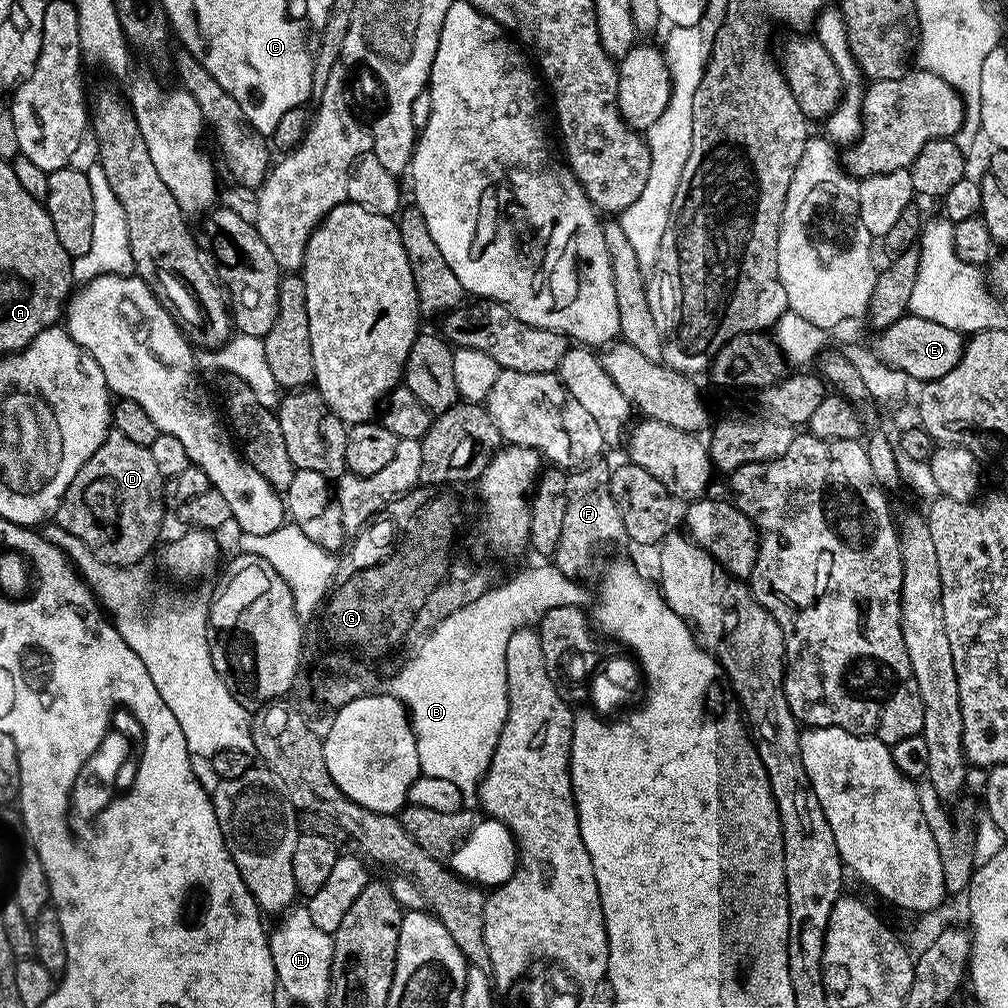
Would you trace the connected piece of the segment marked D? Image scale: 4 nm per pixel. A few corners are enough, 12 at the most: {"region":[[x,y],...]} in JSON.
{"region":[[112,430],[54,520],[131,568],[164,520],[151,448]]}

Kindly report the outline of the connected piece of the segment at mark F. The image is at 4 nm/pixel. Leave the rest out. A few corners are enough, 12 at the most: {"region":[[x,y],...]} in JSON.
{"region":[[612,468],[567,473],[554,563],[584,578],[625,539]]}

